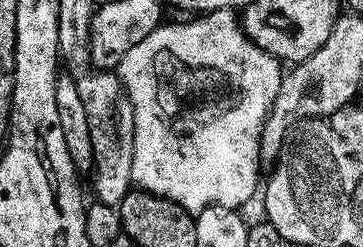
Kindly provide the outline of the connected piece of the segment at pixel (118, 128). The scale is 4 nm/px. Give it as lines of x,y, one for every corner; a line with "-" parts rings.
87,68
78,73
76,86
78,95
82,95
82,107
90,126
90,147
94,147
92,189
96,192
95,200
106,205
119,206
122,198
133,188
134,107
124,91
124,84
115,72

